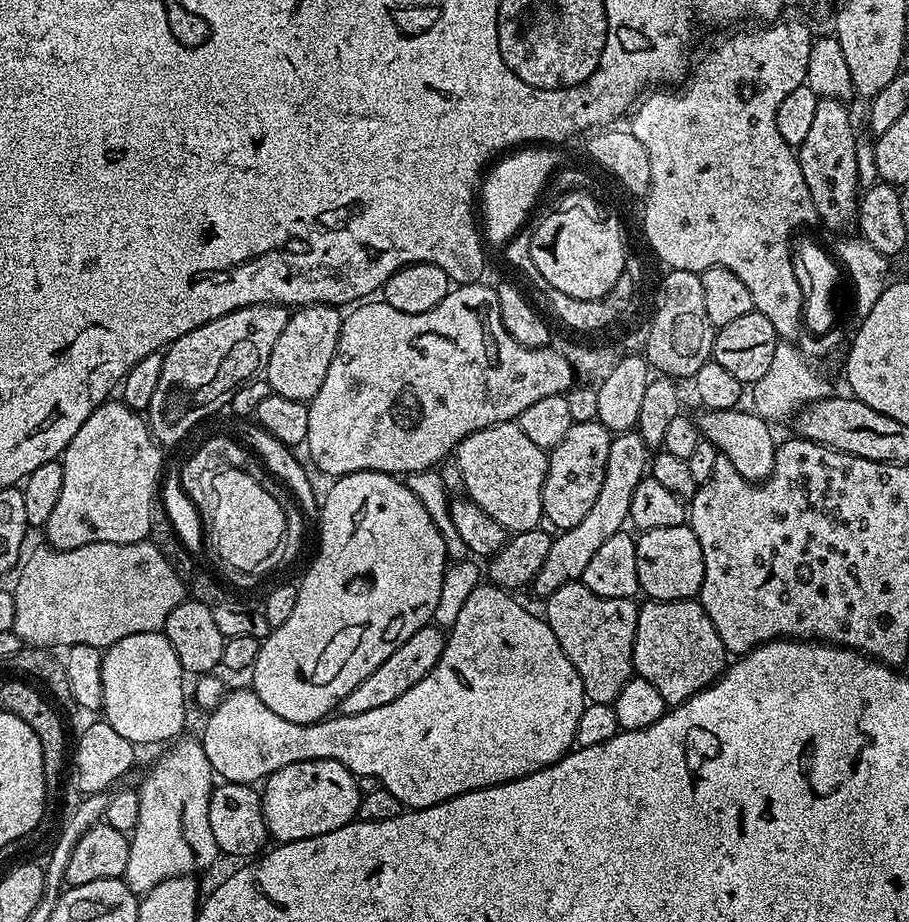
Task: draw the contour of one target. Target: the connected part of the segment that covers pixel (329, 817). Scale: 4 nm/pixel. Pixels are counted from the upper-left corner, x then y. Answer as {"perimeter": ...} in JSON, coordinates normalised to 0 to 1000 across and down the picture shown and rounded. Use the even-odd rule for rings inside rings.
{"perimeter":[[[366,824],[323,826],[297,839],[288,850],[286,873],[295,906],[309,915],[363,905],[393,888],[398,856],[381,831]]]}

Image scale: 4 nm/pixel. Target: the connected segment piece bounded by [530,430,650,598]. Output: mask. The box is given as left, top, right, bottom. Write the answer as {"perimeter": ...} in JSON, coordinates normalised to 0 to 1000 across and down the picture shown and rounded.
{"perimeter":[[[696,466],[694,469],[679,469],[674,472],[671,479],[671,492],[667,492],[667,514],[662,518],[662,531],[658,531],[658,540],[653,540],[653,549],[649,549],[649,557],[645,557],[645,562],[640,562],[640,566],[636,566],[636,570],[619,574],[608,585],[605,601],[601,601],[601,610],[596,610],[596,618],[584,630],[583,638],[586,638],[594,645],[594,649],[602,649],[609,640],[614,640],[614,636],[635,632],[641,626],[649,605],[653,605],[653,601],[659,594],[670,584],[675,584],[675,579],[683,576],[692,567],[693,540],[697,538],[702,523],[708,520],[714,508],[715,488],[708,476],[704,474],[703,469]]]}

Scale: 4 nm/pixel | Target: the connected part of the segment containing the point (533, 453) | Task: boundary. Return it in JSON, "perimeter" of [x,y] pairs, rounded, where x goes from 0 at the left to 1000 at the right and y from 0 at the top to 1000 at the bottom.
{"perimeter":[[[571,459],[545,460],[517,471],[502,485],[499,498],[508,510],[508,523],[514,540],[532,553],[539,562],[543,562],[560,578],[578,577],[584,573],[595,572],[598,559],[596,531],[603,513],[603,490],[587,484],[587,479],[583,479],[583,475],[574,471]]]}

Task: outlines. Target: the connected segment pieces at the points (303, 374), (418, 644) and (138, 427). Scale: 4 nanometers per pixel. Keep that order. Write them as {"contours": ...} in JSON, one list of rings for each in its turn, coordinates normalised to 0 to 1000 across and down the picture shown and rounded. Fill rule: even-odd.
{"contours":[[[[337,330],[318,342],[315,358],[306,362],[301,380],[293,400],[293,411],[303,428],[338,436],[350,425],[372,375],[372,362],[376,350],[373,333],[363,330]]],[[[483,680],[461,681],[451,692],[447,692],[447,696],[442,696],[442,701],[438,701],[438,705],[433,705],[433,709],[429,709],[429,714],[425,714],[425,718],[420,718],[420,722],[416,722],[416,727],[411,727],[411,731],[407,731],[407,735],[398,735],[398,740],[394,740],[394,744],[376,757],[373,775],[403,774],[403,770],[416,770],[416,766],[425,766],[425,761],[442,757],[451,744],[460,744],[460,740],[477,727],[482,714],[486,714],[490,693],[490,687]]],[[[116,436],[109,438],[103,445],[103,449],[99,449],[99,453],[95,453],[95,458],[90,458],[90,466],[86,466],[86,471],[81,471],[81,475],[77,475],[77,479],[73,484],[68,496],[70,505],[70,517],[68,518],[68,536],[64,540],[59,553],[55,557],[53,567],[48,569],[47,580],[53,580],[52,589],[58,594],[63,594],[66,599],[73,597],[81,597],[86,592],[95,592],[96,590],[146,590],[153,586],[163,586],[167,577],[167,554],[174,551],[174,526],[178,521],[178,509],[183,501],[176,496],[178,490],[177,483],[173,482],[172,476],[165,471],[163,465],[163,457],[155,448],[150,447],[145,443],[139,441],[135,436]]]]}

